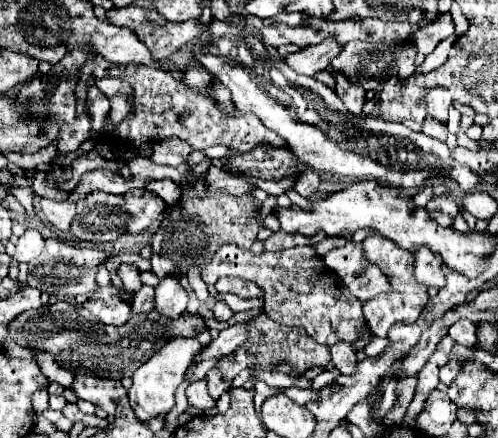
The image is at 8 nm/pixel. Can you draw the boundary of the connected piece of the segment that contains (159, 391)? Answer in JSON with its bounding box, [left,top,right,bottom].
[128,337,202,421]

